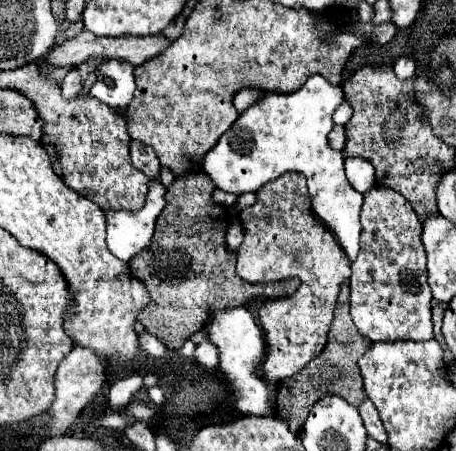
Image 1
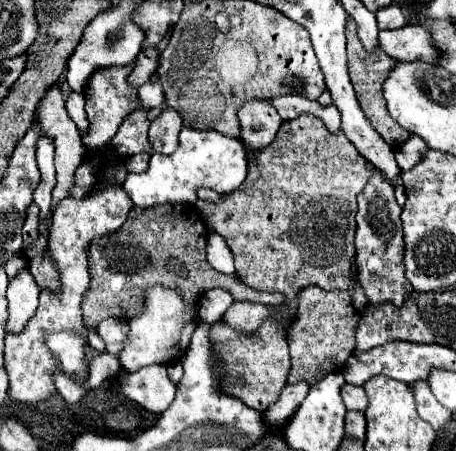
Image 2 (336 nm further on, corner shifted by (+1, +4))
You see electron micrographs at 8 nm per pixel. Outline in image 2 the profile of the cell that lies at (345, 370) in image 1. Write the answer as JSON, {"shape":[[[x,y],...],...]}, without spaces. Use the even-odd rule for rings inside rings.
{"shape":[[[308,285],[298,295],[298,319],[290,331],[290,373],[288,383],[306,381],[308,385],[318,383],[328,373],[338,373],[344,369],[346,359],[356,349],[360,313],[352,307],[348,291],[324,291],[316,285]]]}

